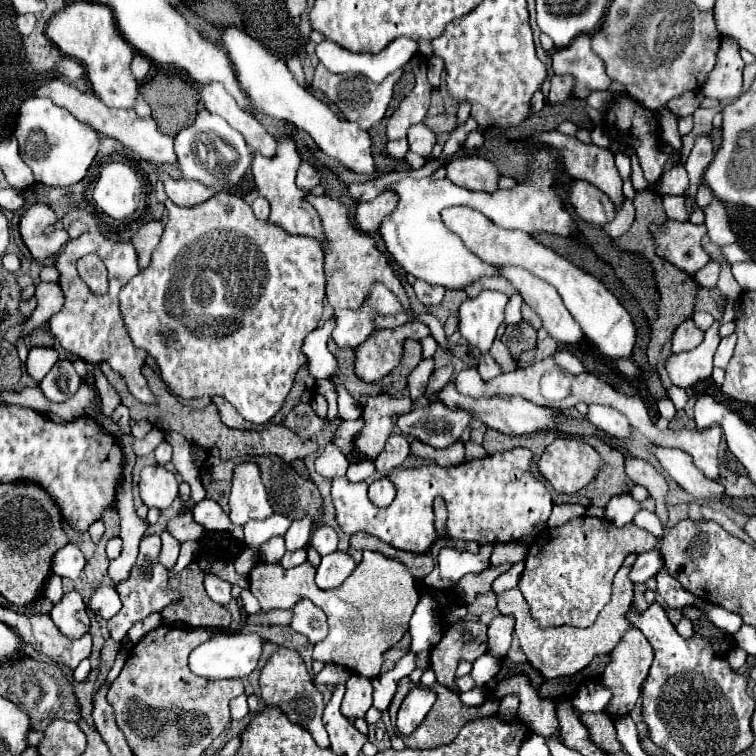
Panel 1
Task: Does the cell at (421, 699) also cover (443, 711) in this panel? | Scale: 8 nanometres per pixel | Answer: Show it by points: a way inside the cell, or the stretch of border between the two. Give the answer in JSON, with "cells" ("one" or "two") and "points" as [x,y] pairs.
{"cells":"two","points":[[401,735],[411,735],[423,722],[427,713],[434,707],[437,696],[433,688]]}

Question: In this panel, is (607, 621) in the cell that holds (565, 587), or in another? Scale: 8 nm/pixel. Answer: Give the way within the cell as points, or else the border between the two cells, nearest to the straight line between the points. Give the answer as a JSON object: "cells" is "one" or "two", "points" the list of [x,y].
{"cells":"two","points":[[552,628],[562,626],[587,628],[593,625],[603,607],[611,600],[612,584],[615,577]]}

